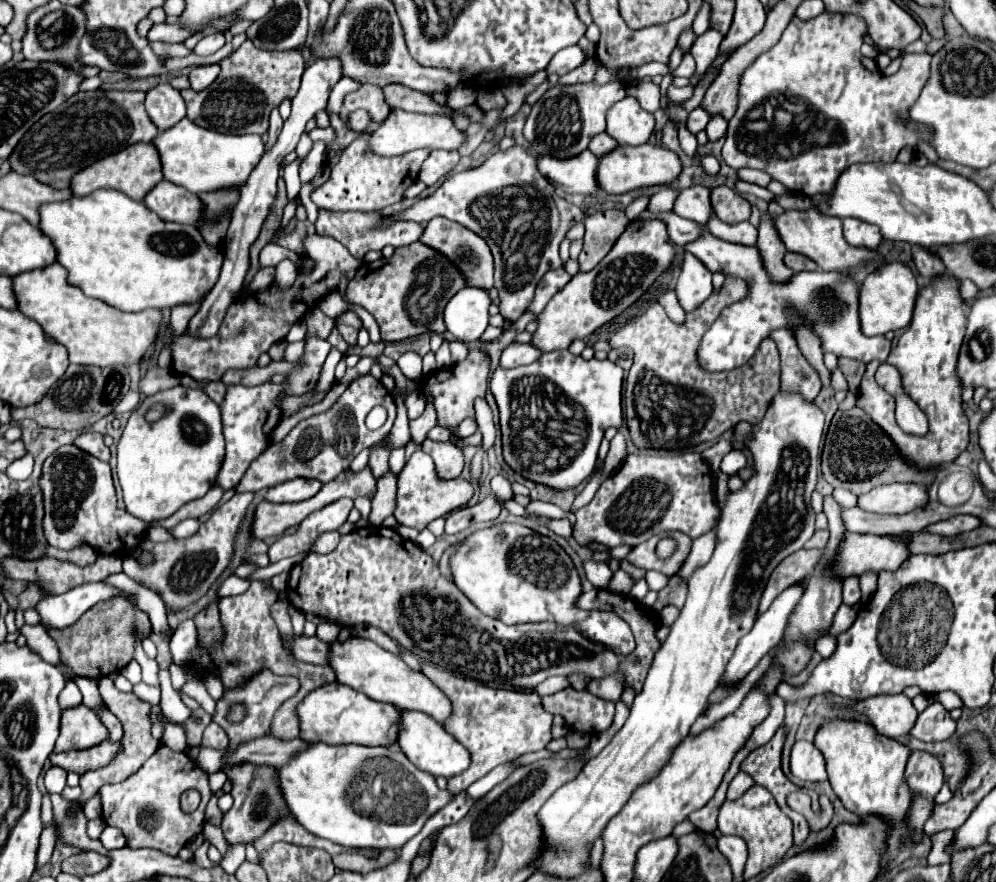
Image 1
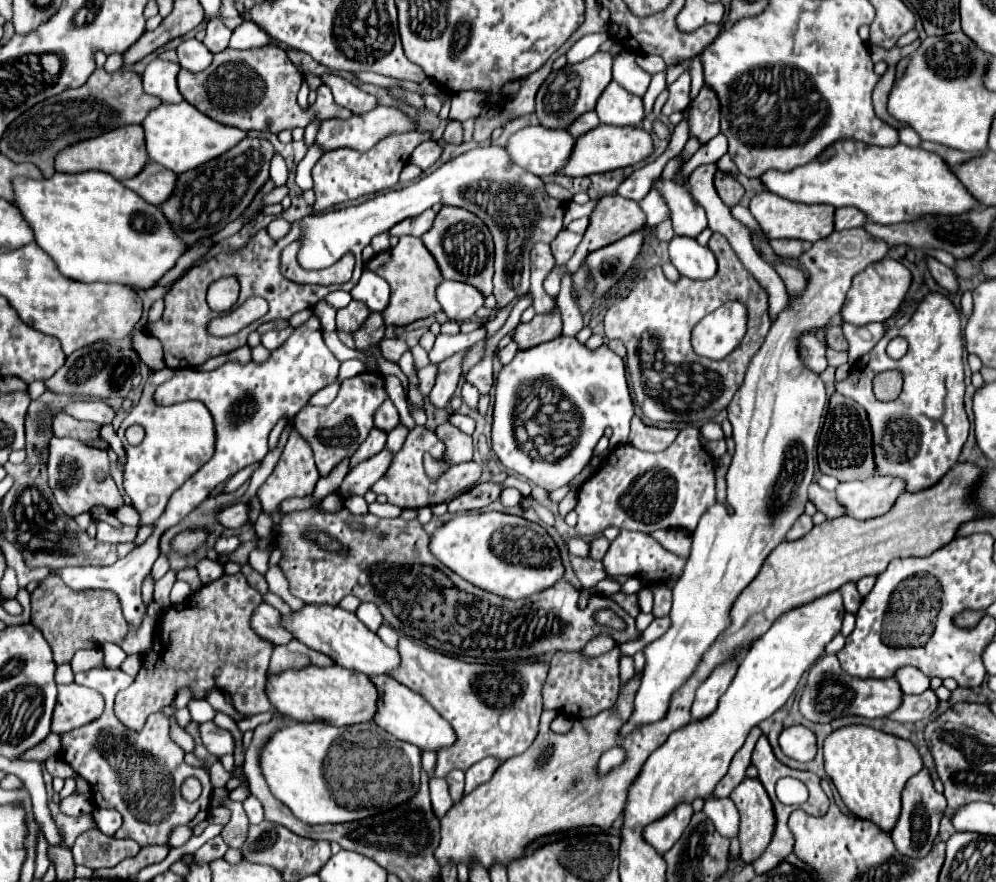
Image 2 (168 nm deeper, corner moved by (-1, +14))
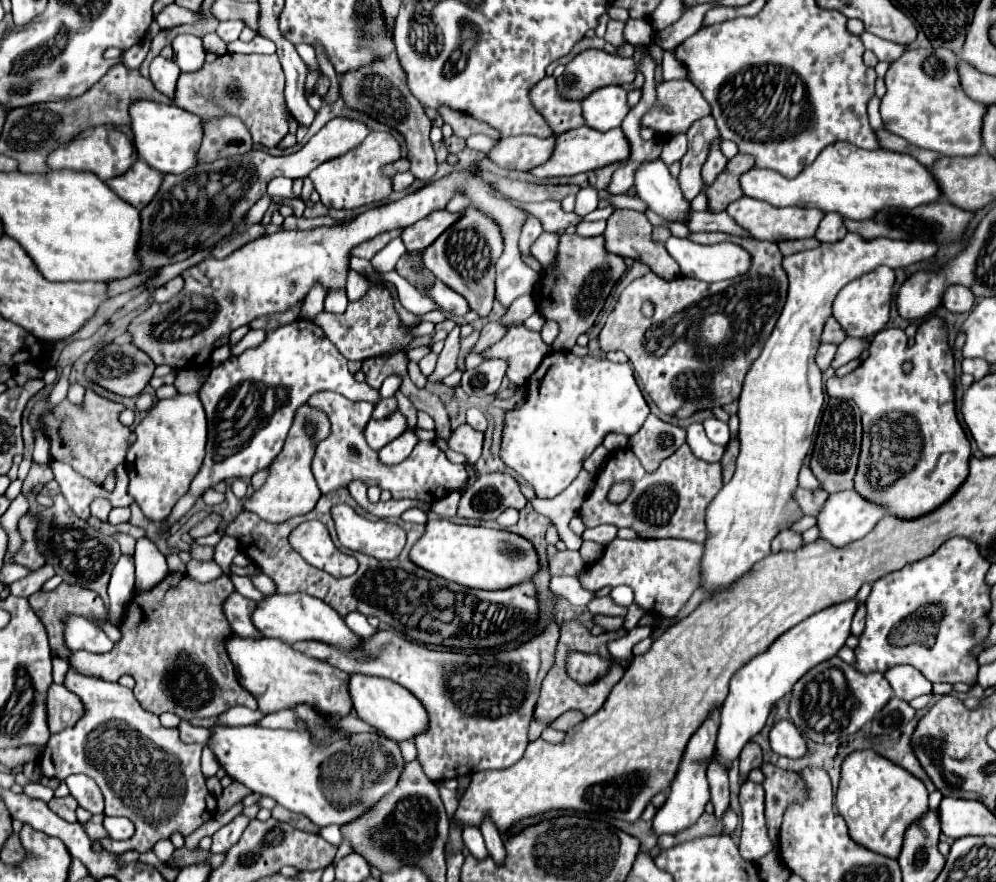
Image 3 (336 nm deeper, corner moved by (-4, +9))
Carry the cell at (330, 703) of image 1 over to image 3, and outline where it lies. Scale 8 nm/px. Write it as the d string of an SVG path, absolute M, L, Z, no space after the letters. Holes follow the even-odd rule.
M230 635L224 639L224 647L236 669L238 683L254 695L260 711L274 713L280 709L292 709L296 703L312 703L312 707L330 717L346 717L350 713L352 703L346 689L346 677L336 667L330 667L320 659L302 655L282 639L252 639Z

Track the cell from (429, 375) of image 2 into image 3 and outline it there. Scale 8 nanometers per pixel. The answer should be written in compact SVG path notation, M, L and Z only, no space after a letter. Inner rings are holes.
M456 323L456 327L454 327L454 329L448 333L448 337L444 339L444 349L442 349L442 353L438 355L436 371L428 377L430 381L438 383L442 377L450 375L450 373L456 369L456 357L458 357L458 351L460 351L458 339L460 339L460 325Z

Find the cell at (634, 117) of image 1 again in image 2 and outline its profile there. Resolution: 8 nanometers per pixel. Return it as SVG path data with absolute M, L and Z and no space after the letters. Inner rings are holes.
M611 82L601 94L595 112L603 124L611 126L639 126L645 118L643 100L629 94L617 82Z

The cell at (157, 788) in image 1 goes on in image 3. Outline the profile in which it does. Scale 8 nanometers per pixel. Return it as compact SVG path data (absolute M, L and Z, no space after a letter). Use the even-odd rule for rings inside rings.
M70 665L64 687L82 699L84 715L76 725L50 735L38 765L44 777L56 777L60 781L68 775L82 773L92 777L98 787L112 783L112 787L102 789L106 801L104 815L128 817L136 825L136 833L122 843L112 841L110 837L100 839L100 845L106 851L144 853L160 839L170 839L172 833L188 837L204 823L204 813L206 819L212 819L216 797L210 795L200 773L202 745L180 743L176 729L162 727L156 715L146 713L138 705L133 690L118 683L82 675Z

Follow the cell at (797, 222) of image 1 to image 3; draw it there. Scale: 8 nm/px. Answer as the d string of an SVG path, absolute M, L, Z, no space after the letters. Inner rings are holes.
M740 197L736 201L732 201L726 207L726 213L742 227L746 229L754 239L758 241L786 241L786 239L806 239L806 237L814 237L816 227L820 225L820 219L824 217L824 213L820 209L806 209L806 207L784 207L784 209L776 209L770 203L764 203L760 199L752 199L752 197Z

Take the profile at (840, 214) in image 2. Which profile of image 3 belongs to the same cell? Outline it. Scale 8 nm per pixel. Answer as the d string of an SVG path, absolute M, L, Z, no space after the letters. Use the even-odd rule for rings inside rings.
M826 213L824 219L820 221L820 227L816 231L816 239L820 243L836 243L846 235L846 227L842 223L842 217L836 213Z

